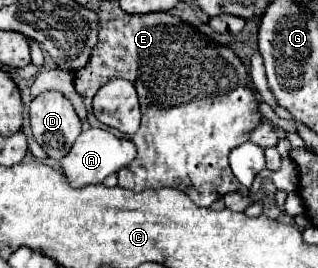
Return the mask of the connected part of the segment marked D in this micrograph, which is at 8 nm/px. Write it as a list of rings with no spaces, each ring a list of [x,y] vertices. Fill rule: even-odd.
[[[43,92],[31,102],[31,132],[49,158],[61,160],[81,134],[81,120],[61,92]]]

